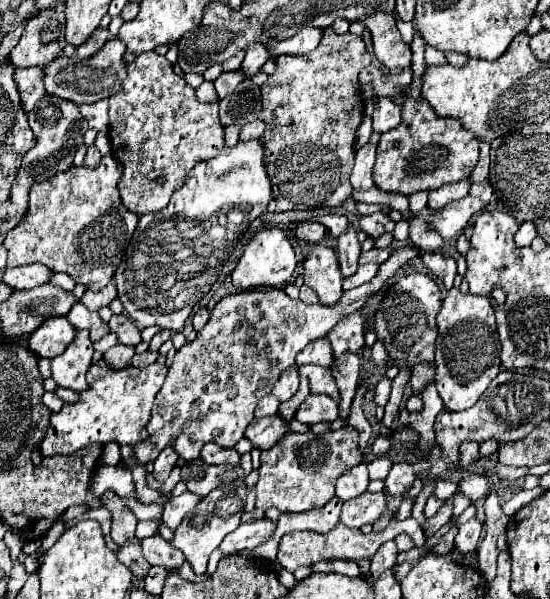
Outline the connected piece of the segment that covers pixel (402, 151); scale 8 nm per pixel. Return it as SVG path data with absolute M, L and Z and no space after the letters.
M415 32L413 42L413 82L407 88L407 96L403 102L403 120L397 128L381 134L377 146L377 162L373 170L373 178L377 188L385 192L401 192L411 196L419 190L437 190L445 184L459 182L469 178L477 160L479 160L479 144L469 128L463 126L459 118L441 118L429 106L429 102L421 96L421 78L425 72L425 40Z

